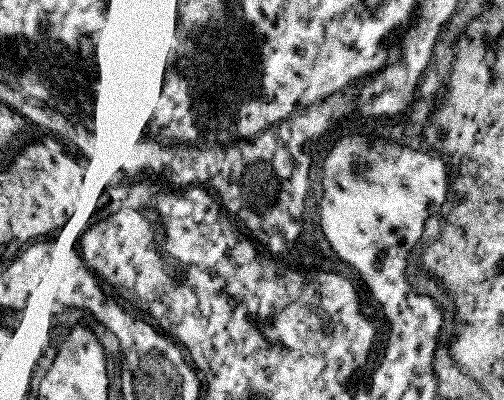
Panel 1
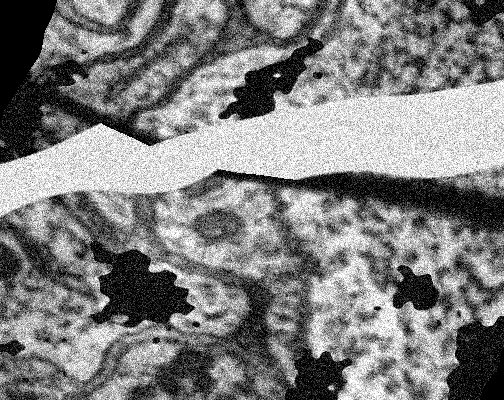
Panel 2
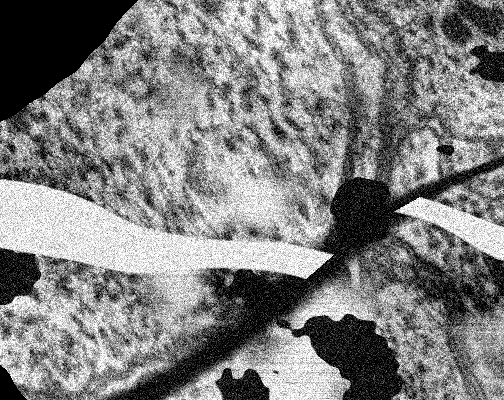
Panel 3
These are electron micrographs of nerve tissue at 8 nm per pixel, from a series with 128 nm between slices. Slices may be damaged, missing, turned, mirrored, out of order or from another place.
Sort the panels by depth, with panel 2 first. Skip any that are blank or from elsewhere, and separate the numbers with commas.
2, 3, 1

